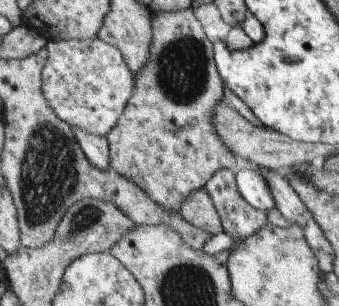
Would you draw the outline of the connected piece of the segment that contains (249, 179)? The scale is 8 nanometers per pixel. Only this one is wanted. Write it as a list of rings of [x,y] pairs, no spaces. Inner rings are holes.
[[[240,170],[236,173],[237,187],[239,193],[243,195],[243,199],[253,207],[261,211],[275,209],[275,199],[273,193],[267,185],[267,181],[263,179],[260,171],[257,170]]]

